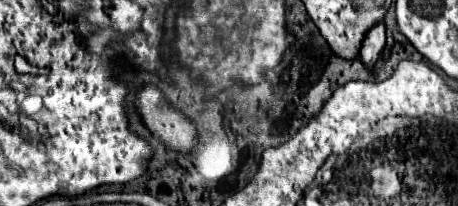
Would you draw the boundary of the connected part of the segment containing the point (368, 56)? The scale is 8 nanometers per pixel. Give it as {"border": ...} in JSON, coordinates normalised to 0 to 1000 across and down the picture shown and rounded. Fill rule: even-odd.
{"border":[[[825,107],[795,175],[795,204],[790,204],[790,233],[786,233],[790,301],[812,330],[817,301],[825,291],[834,233],[838,233],[838,214],[843,214],[843,136],[838,136],[838,107]]]}

